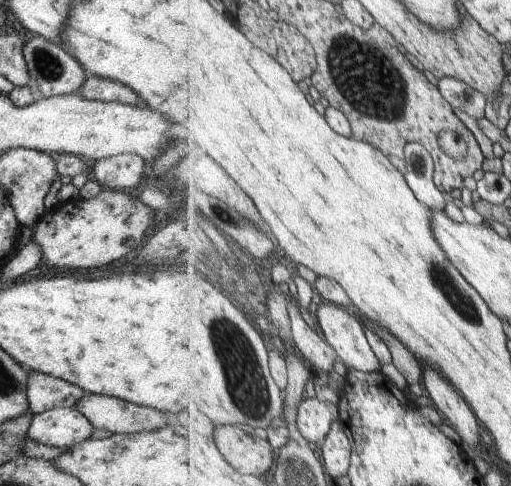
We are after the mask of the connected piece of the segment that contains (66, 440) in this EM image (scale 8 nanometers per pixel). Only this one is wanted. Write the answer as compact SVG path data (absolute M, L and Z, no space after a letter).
M53 405L52 408L43 413L34 414L24 435L39 442L39 445L64 449L88 439L92 432L94 432L94 427L91 422L82 413L79 413L74 406L58 407Z

